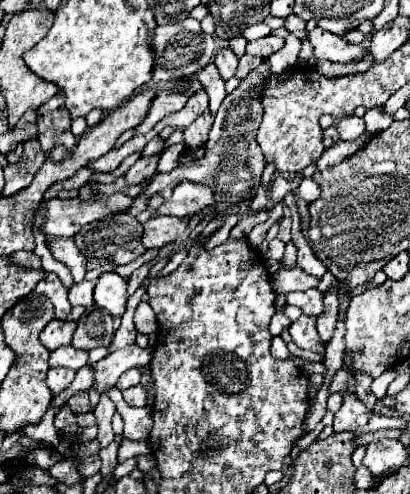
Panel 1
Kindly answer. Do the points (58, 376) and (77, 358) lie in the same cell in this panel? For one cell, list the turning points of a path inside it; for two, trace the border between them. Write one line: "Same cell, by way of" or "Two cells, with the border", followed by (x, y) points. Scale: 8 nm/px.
Two cells, with the border (50, 368), (61, 366), (66, 367), (67, 369), (73, 369), (73, 371), (76, 372)

